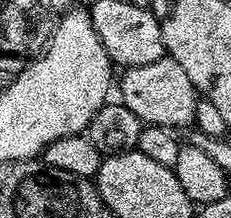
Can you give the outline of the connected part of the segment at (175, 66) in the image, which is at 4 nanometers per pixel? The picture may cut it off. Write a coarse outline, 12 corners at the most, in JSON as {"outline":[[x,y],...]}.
{"outline":[[181,62],[124,68],[118,99],[144,125],[194,125]]}

